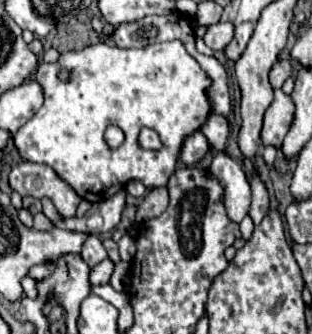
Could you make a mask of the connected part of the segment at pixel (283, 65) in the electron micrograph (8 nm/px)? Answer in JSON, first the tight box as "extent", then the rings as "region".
{"extent":[269,59,291,89],"region":[[[279,59],[269,71],[269,83],[273,89],[281,89],[281,85],[287,77],[291,77],[291,61]]]}

